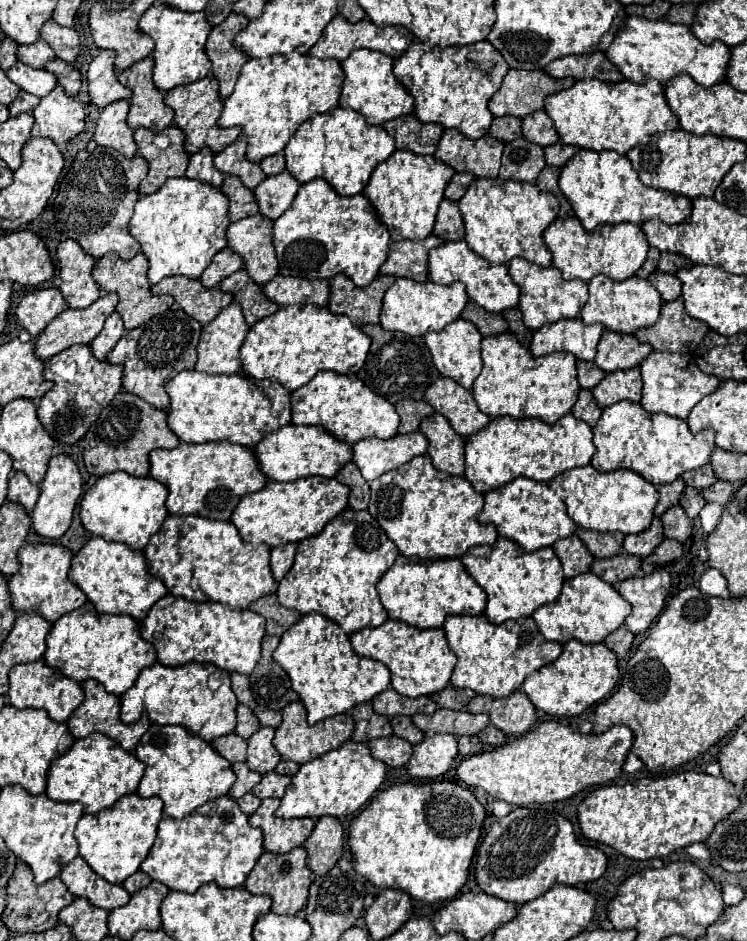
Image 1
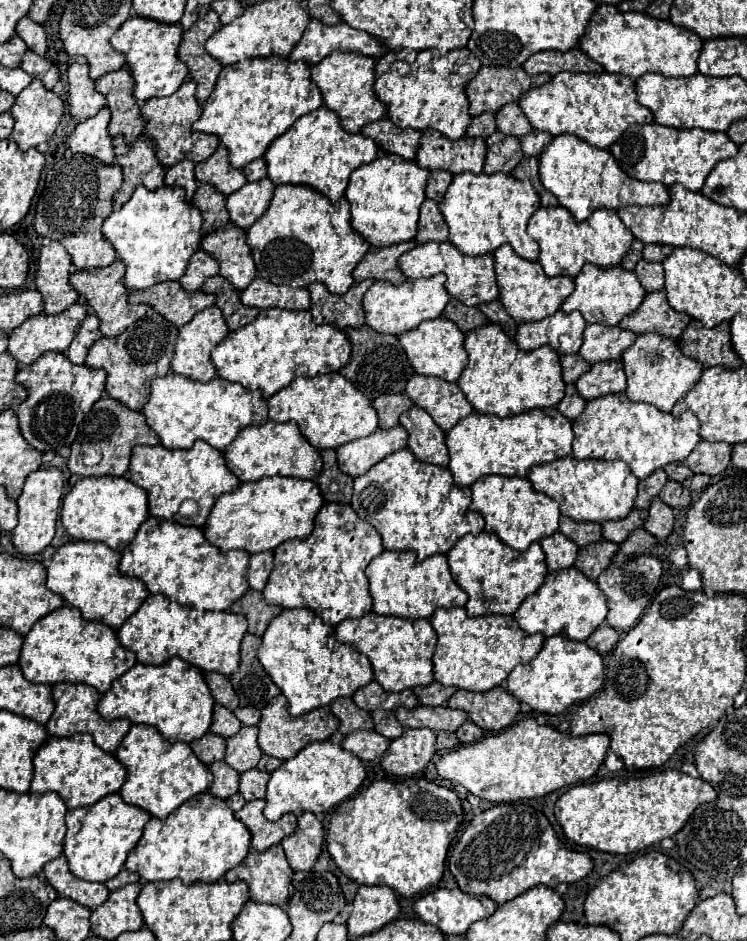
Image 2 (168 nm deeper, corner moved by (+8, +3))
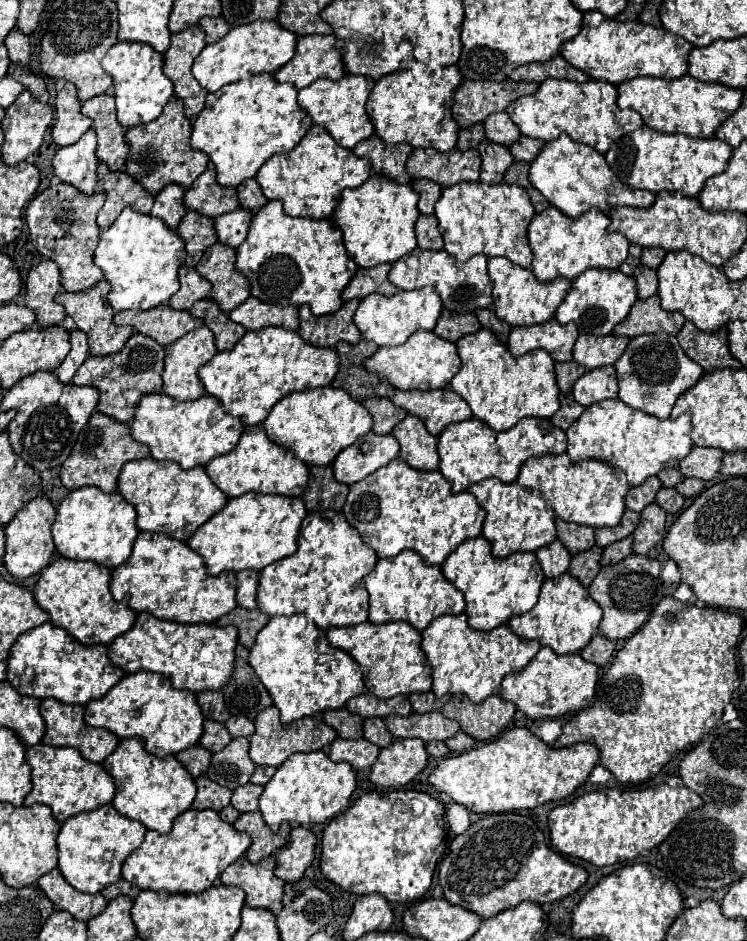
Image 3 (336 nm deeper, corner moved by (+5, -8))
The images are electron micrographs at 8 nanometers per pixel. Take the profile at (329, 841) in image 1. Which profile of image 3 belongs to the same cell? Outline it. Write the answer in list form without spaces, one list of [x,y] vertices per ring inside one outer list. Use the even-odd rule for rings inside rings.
[[[305,827],[291,829],[291,839],[287,847],[275,851],[277,859],[275,873],[279,873],[281,879],[287,883],[299,881],[315,859],[315,845],[317,845],[317,835],[311,829]]]

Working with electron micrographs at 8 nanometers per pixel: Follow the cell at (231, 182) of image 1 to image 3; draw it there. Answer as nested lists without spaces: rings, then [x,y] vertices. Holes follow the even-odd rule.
[[[187,211],[181,225],[177,227],[179,235],[183,235],[185,247],[187,247],[187,259],[185,265],[195,267],[199,259],[203,257],[205,249],[209,249],[213,243],[217,243],[217,231],[211,217],[201,215],[197,211]]]

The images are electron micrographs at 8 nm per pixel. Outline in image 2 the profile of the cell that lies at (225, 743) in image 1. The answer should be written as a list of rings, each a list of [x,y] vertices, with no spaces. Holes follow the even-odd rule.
[[[208,732],[208,734],[204,734],[200,740],[190,742],[190,748],[192,748],[192,752],[198,756],[200,762],[212,764],[212,762],[224,758],[226,740],[224,740],[222,736],[216,736],[216,734]]]

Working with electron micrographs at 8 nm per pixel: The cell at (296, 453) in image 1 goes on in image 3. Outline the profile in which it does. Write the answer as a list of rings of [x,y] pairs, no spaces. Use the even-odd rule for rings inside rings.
[[[261,423],[253,425],[253,427],[247,427],[243,431],[237,447],[227,455],[211,459],[205,465],[205,469],[211,477],[211,481],[223,493],[227,493],[227,497],[239,497],[239,495],[249,493],[249,491],[299,497],[309,483],[309,467],[303,465],[299,459],[295,459],[295,455],[291,451],[287,451],[287,447],[281,447],[281,445],[273,443],[267,437]]]

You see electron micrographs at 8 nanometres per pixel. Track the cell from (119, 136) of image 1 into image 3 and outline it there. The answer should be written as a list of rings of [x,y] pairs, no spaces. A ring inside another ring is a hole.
[[[89,129],[77,143],[61,147],[57,155],[53,157],[53,167],[55,175],[65,181],[75,185],[79,191],[85,195],[91,195],[97,191],[97,133]]]

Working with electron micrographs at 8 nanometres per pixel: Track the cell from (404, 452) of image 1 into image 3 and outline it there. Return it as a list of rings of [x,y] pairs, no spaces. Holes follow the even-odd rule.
[[[369,431],[337,455],[333,461],[333,473],[339,483],[351,485],[385,467],[395,457],[399,457],[397,439],[393,435],[377,435]]]

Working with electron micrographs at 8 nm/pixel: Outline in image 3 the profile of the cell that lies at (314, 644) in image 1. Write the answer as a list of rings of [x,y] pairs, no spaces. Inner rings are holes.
[[[301,613],[291,617],[271,617],[257,635],[249,663],[271,693],[273,703],[279,707],[283,723],[293,723],[327,709],[339,709],[365,689],[359,663],[329,643],[325,645],[327,649],[323,649],[323,637],[325,633],[321,633],[315,623]]]

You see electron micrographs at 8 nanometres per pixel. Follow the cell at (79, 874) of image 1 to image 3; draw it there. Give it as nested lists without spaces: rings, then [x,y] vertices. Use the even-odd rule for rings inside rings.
[[[53,869],[47,875],[43,875],[39,879],[39,887],[55,903],[57,909],[69,911],[75,919],[89,921],[91,917],[99,915],[107,907],[107,899],[101,893],[95,893],[95,895],[79,893],[65,881],[65,877],[59,873],[59,869]],[[79,915],[83,915],[83,917],[79,917]]]

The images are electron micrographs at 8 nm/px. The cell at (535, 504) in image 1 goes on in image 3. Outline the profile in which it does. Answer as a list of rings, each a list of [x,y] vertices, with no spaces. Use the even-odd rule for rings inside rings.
[[[485,479],[471,485],[467,491],[475,495],[477,503],[487,513],[483,521],[483,537],[493,545],[495,557],[507,557],[519,551],[537,551],[557,539],[555,513],[547,507],[543,497],[525,491],[517,481],[503,483],[499,479]]]

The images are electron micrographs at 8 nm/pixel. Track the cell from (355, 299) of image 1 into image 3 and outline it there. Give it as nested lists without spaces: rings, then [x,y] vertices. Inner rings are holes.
[[[351,299],[343,303],[343,307],[337,313],[329,313],[321,317],[315,317],[309,305],[301,305],[299,307],[299,319],[301,319],[299,335],[307,343],[317,345],[317,347],[335,347],[339,341],[359,343],[361,333],[357,325],[353,323],[353,313],[359,307],[359,303],[361,303],[359,299]]]

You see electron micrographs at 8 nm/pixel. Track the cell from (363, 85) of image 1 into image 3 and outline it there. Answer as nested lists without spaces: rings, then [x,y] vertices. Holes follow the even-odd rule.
[[[345,75],[339,81],[319,79],[311,83],[311,87],[303,87],[299,91],[299,105],[313,117],[313,123],[323,125],[341,147],[353,149],[359,141],[369,139],[375,133],[375,127],[365,111],[365,103],[373,85],[375,81],[363,75]]]

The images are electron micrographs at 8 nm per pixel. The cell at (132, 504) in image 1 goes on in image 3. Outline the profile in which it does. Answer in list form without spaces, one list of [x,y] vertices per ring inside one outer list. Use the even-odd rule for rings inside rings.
[[[81,487],[71,491],[57,509],[53,525],[53,541],[57,551],[67,559],[89,559],[103,563],[111,569],[119,567],[131,555],[133,543],[139,535],[137,515],[131,503],[127,503],[117,491],[105,493],[95,487]]]

